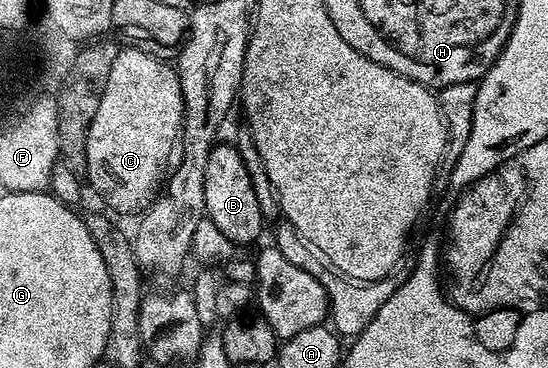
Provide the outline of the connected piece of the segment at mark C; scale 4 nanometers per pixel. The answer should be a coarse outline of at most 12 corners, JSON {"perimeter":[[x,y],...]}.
{"perimeter":[[120,48],[86,180],[119,213],[159,196],[183,124],[166,60]]}

